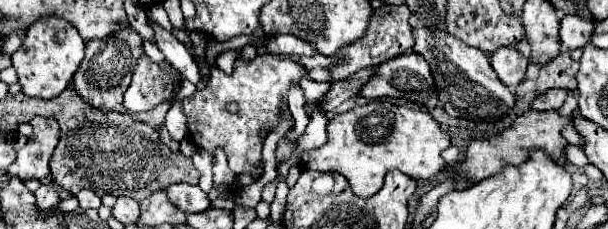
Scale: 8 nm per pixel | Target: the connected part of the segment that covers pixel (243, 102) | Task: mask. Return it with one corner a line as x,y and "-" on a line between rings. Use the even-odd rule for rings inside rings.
272,54
256,56
250,64
236,62
234,72
228,76
220,68
212,68
210,84
200,92
200,104
184,104
188,128
194,132
196,144
206,144
204,150
224,150
230,170
254,176
254,168
260,162
260,146
268,132
274,132
282,122
282,102
288,98
290,86
300,84
308,76
308,70
288,58
276,58
-
228,104
236,104
238,112
230,112

